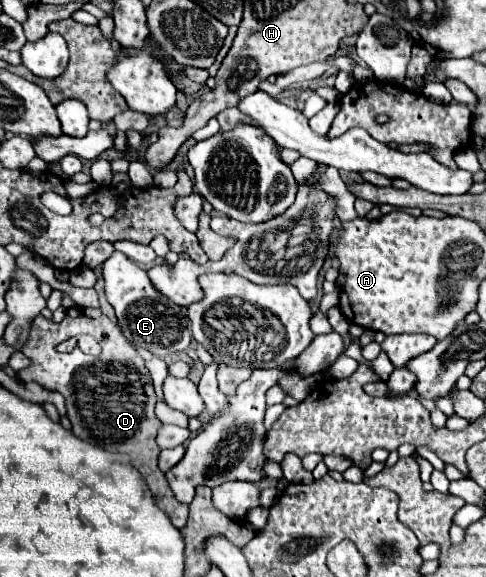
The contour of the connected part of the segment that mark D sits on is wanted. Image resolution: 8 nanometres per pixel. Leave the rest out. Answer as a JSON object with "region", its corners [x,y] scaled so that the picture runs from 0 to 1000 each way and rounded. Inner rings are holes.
{"region":[[[142,534],[138,537],[138,548],[126,562],[109,562],[105,555],[93,555],[88,548],[72,551],[68,555],[68,600],[56,600],[56,603],[43,603],[43,610],[64,620],[64,631],[47,641],[35,645],[39,659],[47,662],[76,662],[84,666],[88,672],[97,676],[113,676],[121,683],[130,683],[134,690],[134,704],[138,704],[138,724],[146,728],[150,735],[150,752],[183,769],[195,769],[220,783],[245,783],[245,787],[265,787],[270,790],[270,801],[274,808],[290,818],[290,825],[298,828],[302,842],[311,846],[315,860],[319,860],[319,870],[327,873],[327,880],[352,898],[352,905],[364,912],[364,915],[377,915],[385,908],[385,894],[389,894],[389,877],[385,873],[372,873],[360,867],[348,839],[344,839],[344,828],[335,835],[335,818],[327,815],[323,808],[323,790],[327,790],[327,773],[319,766],[319,756],[323,756],[323,745],[331,742],[331,731],[327,724],[319,721],[319,679],[315,679],[315,662],[311,662],[311,652],[307,652],[307,641],[298,638],[298,627],[294,620],[282,614],[282,607],[253,586],[249,572],[241,568],[241,562],[233,562],[208,537],[191,537],[191,534]],[[158,579],[187,579],[191,586],[200,586],[200,593],[208,596],[212,610],[208,617],[200,620],[200,627],[179,627],[171,631],[167,620],[163,627],[146,624],[146,614],[121,614],[113,607],[113,600],[146,582],[158,582]]]}

